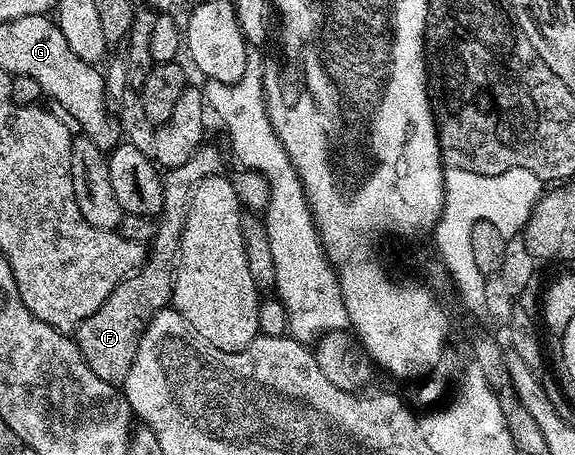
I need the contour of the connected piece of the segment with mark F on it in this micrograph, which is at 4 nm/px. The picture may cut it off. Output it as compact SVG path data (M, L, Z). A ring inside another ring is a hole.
M201 145L182 165L163 172L164 204L156 224L156 236L146 251L146 262L125 282L120 283L106 297L106 301L90 317L81 321L74 332L74 338L84 364L102 381L122 385L130 373L130 365L134 365L134 357L138 353L138 341L152 316L165 310L171 304L172 290L176 274L182 261L182 237L184 223L188 219L188 206L193 189L206 177L221 174L224 168L224 155L216 147Z

